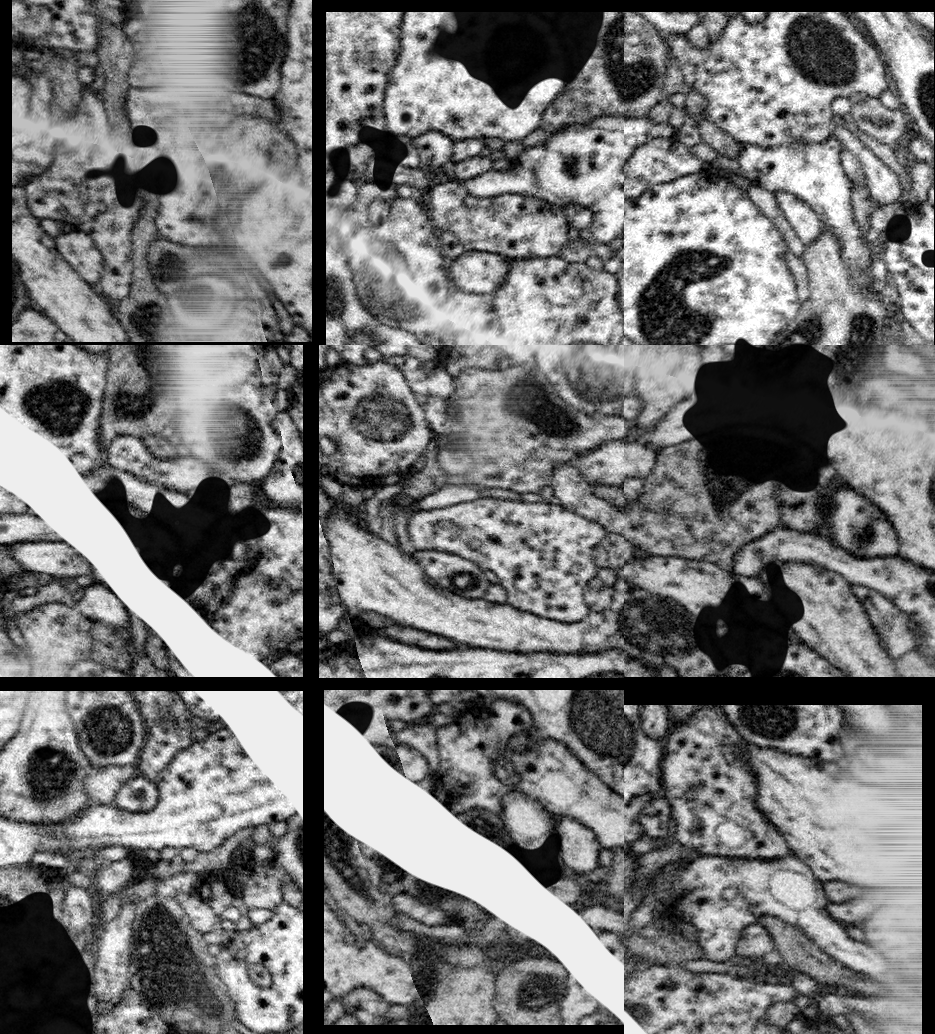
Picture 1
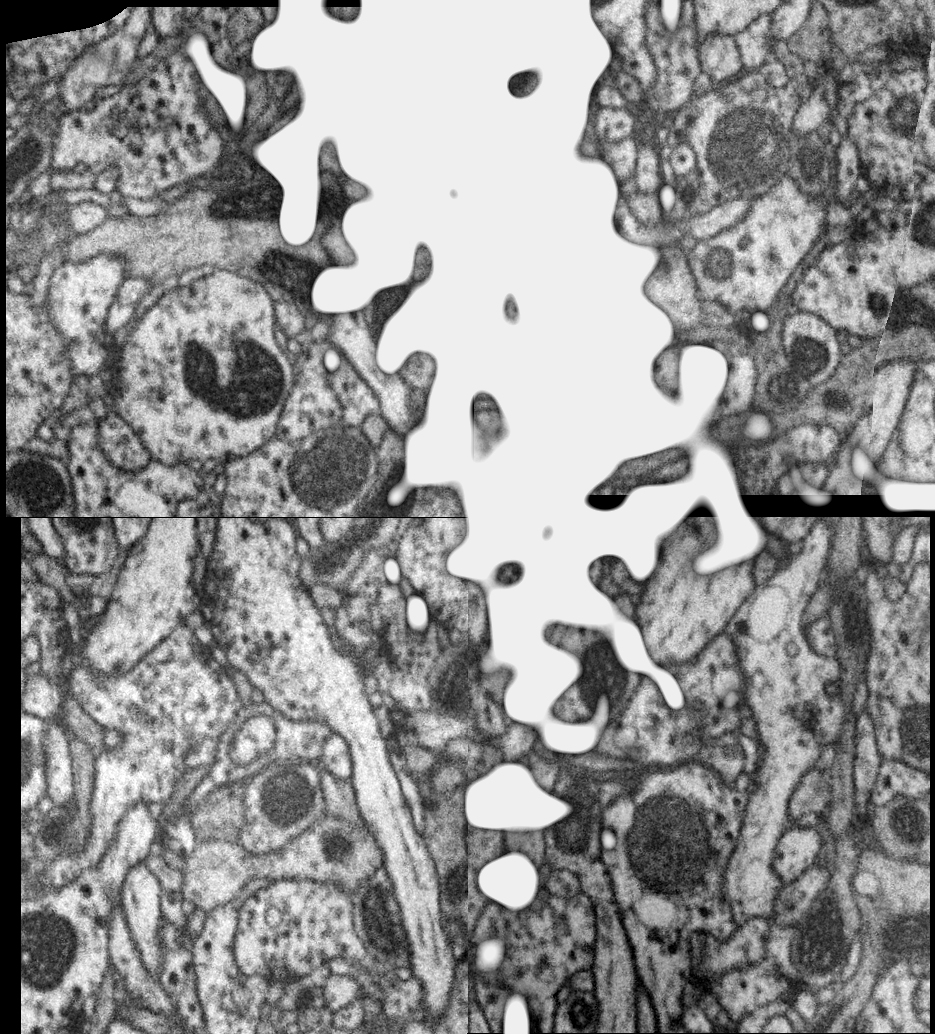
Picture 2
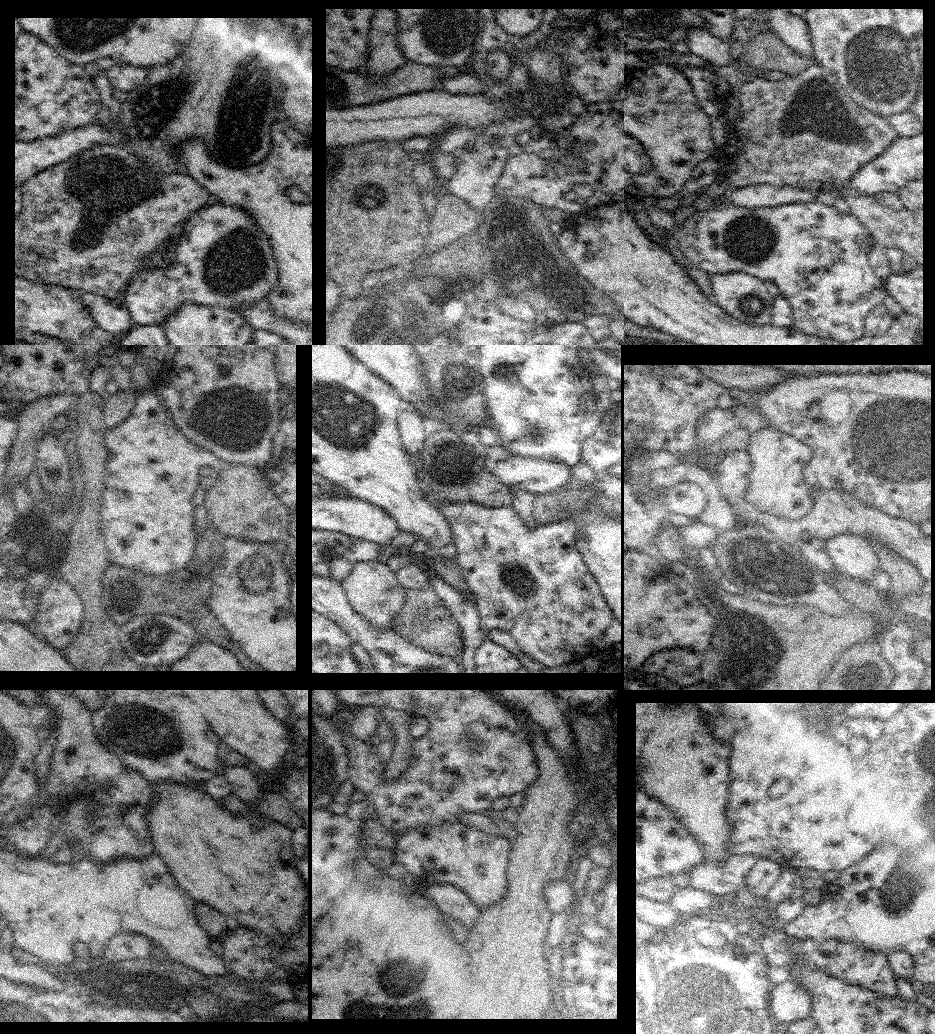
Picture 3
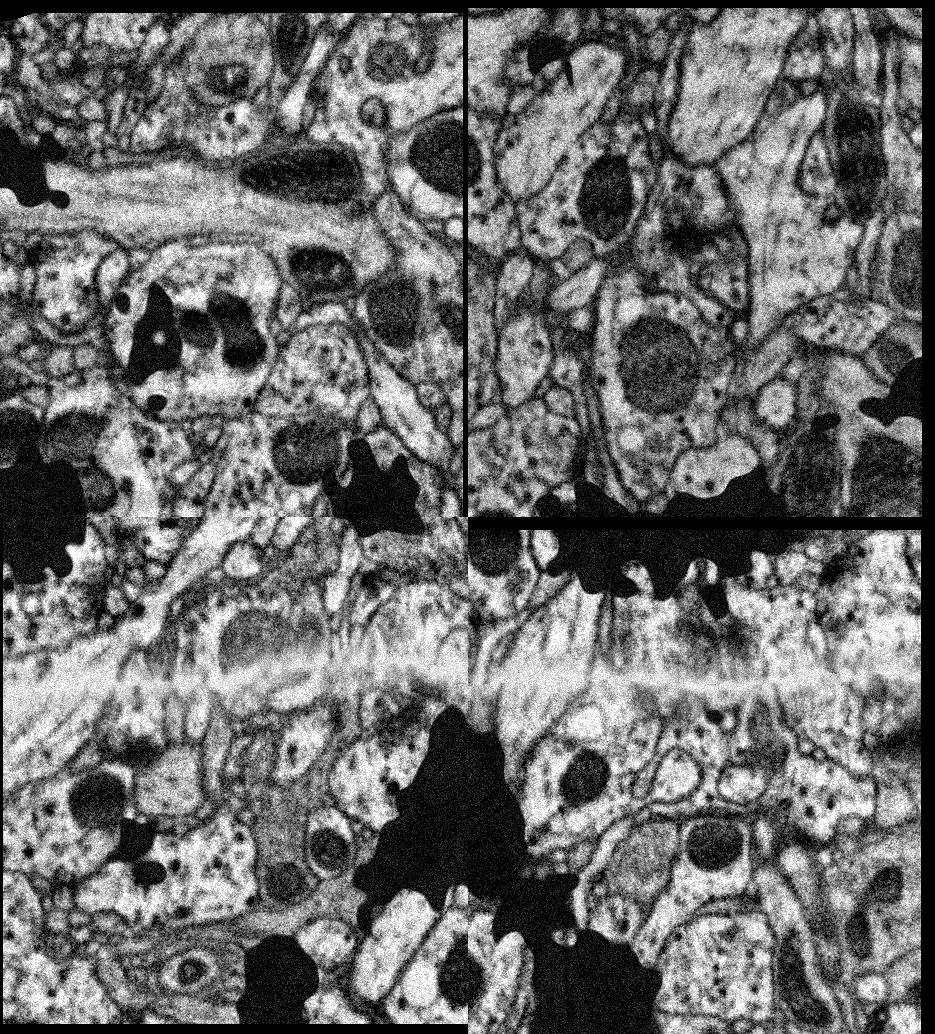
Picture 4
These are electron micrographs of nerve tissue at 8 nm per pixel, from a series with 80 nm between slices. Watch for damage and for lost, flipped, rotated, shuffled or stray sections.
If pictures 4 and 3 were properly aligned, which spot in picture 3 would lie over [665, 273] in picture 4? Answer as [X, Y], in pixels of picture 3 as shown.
[57, 776]

